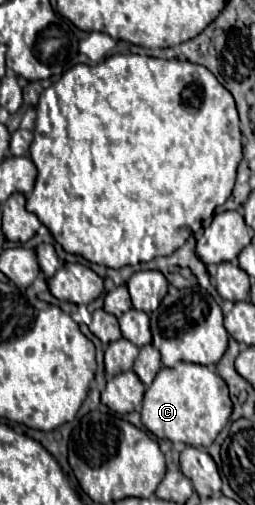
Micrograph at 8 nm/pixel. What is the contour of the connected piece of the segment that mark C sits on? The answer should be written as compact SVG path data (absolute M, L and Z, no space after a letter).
M177 362L173 368L161 368L159 374L155 376L153 384L147 388L145 398L143 398L141 422L157 438L167 438L173 444L183 442L183 444L195 446L195 448L209 448L213 444L215 436L227 424L229 414L231 414L231 400L229 400L229 390L227 390L227 384L223 382L223 378L207 366Z

